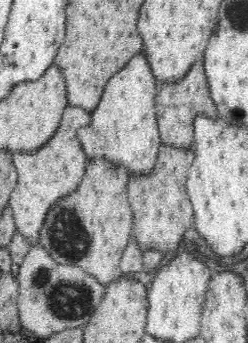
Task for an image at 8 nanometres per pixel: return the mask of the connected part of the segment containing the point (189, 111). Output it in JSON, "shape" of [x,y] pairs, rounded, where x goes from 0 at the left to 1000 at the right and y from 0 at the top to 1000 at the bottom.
{"shape":[[[819,169],[794,175],[722,239],[637,245],[625,289],[629,359],[637,364],[653,420],[698,423],[714,431],[766,431],[782,420],[782,344],[802,332],[871,344],[879,321],[859,297],[823,213]]]}

